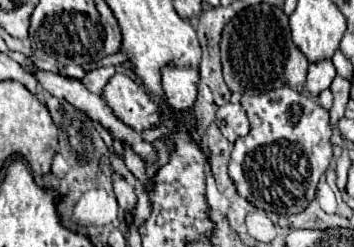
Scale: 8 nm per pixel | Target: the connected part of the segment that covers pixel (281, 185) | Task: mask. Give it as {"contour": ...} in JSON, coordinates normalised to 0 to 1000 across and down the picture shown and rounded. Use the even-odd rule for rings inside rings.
{"contour":[[[814,344],[746,385],[684,385],[678,417],[701,457],[706,530],[661,579],[650,636],[650,717],[672,781],[746,854],[814,870],[859,854],[938,644],[927,449]]]}

